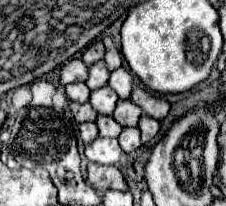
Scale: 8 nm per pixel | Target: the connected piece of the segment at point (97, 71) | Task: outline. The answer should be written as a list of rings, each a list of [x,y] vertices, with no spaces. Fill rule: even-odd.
[[[98,60],[96,64],[92,64],[90,66],[90,74],[88,74],[88,80],[86,80],[86,84],[88,84],[88,88],[90,90],[96,90],[96,88],[100,88],[100,86],[104,86],[106,82],[108,82],[108,68],[106,68],[106,62],[104,60]]]

